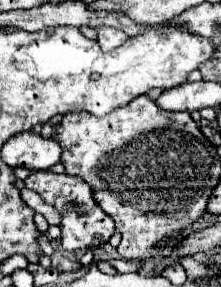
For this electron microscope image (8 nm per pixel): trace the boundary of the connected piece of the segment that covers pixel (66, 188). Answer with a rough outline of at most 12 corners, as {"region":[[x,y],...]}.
{"region":[[32,172],[26,188],[62,214],[62,248],[106,244],[114,220],[80,178]]}

